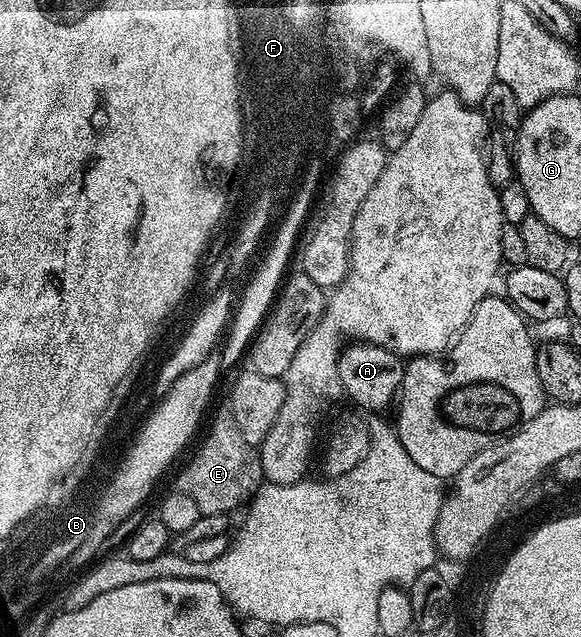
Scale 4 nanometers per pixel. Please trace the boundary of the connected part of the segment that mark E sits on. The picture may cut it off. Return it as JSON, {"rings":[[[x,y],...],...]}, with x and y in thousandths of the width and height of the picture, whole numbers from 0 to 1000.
{"rings":[[[384,637],[384,642],[370,653],[349,699],[336,710],[336,717],[322,728],[322,736],[310,744],[312,771],[325,776],[332,788],[339,788],[339,801],[351,810],[360,807],[398,807],[403,797],[417,799],[430,786],[432,780],[446,771],[454,758],[453,728],[446,724],[446,705],[437,697],[422,694],[415,675],[408,675],[408,662],[401,656],[396,639]]]}

